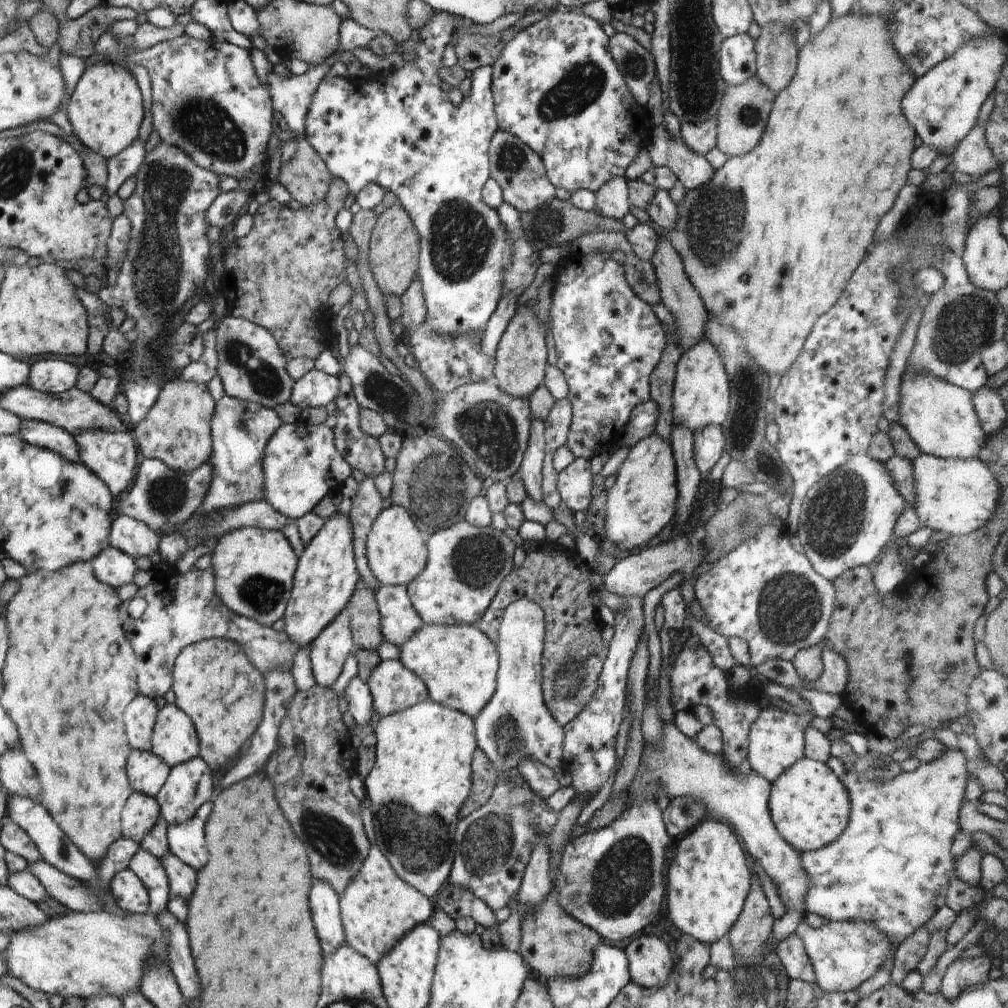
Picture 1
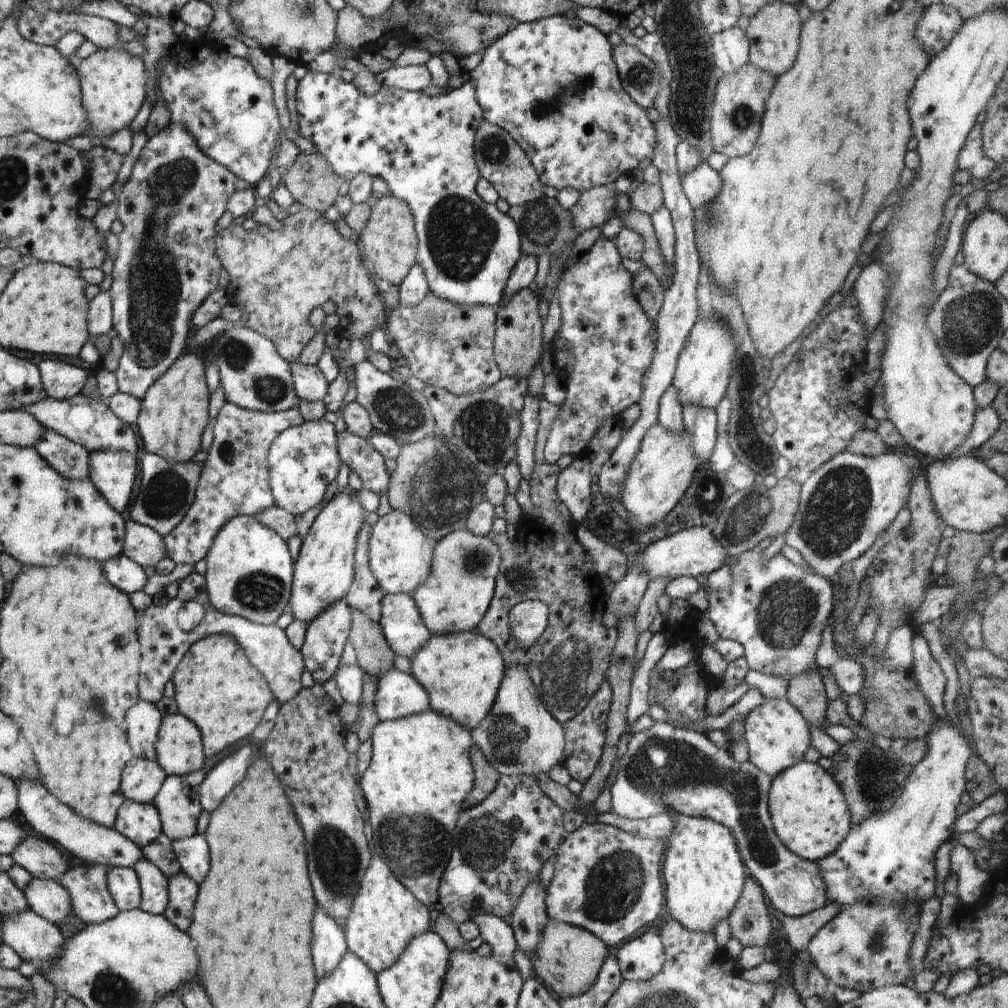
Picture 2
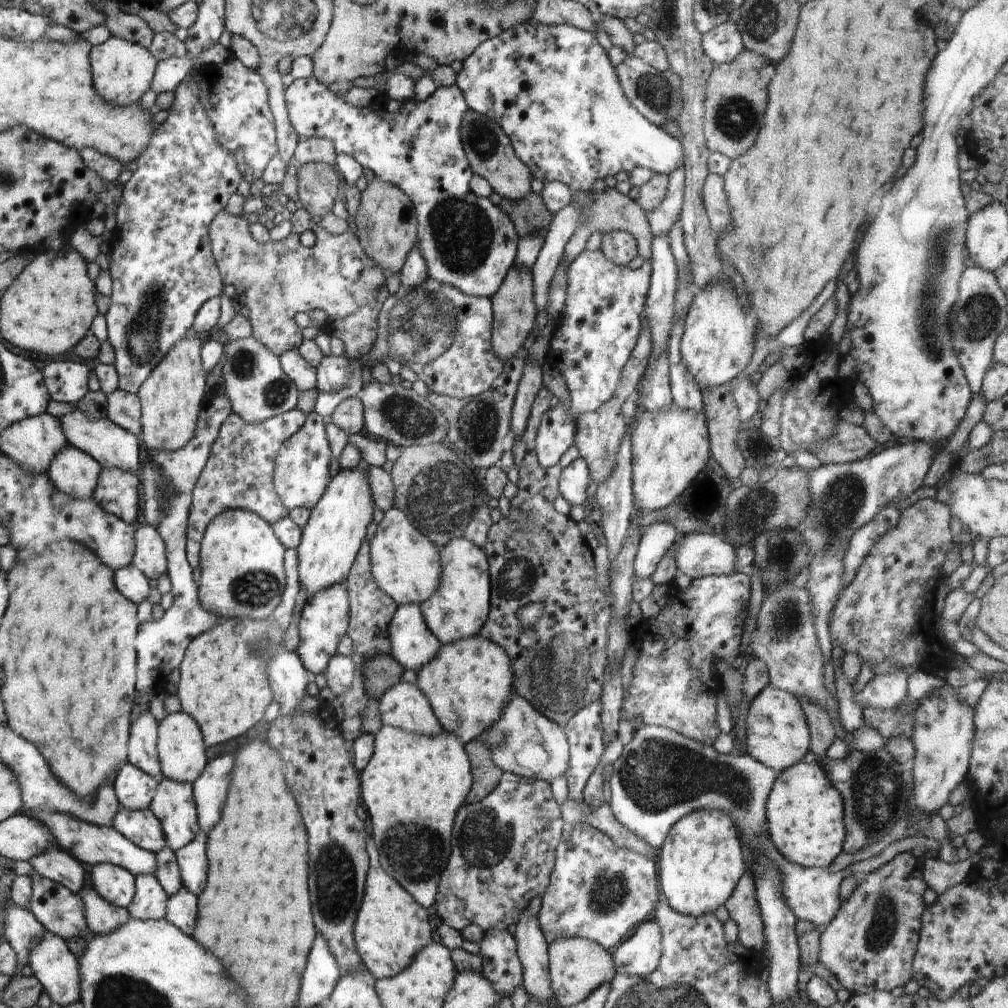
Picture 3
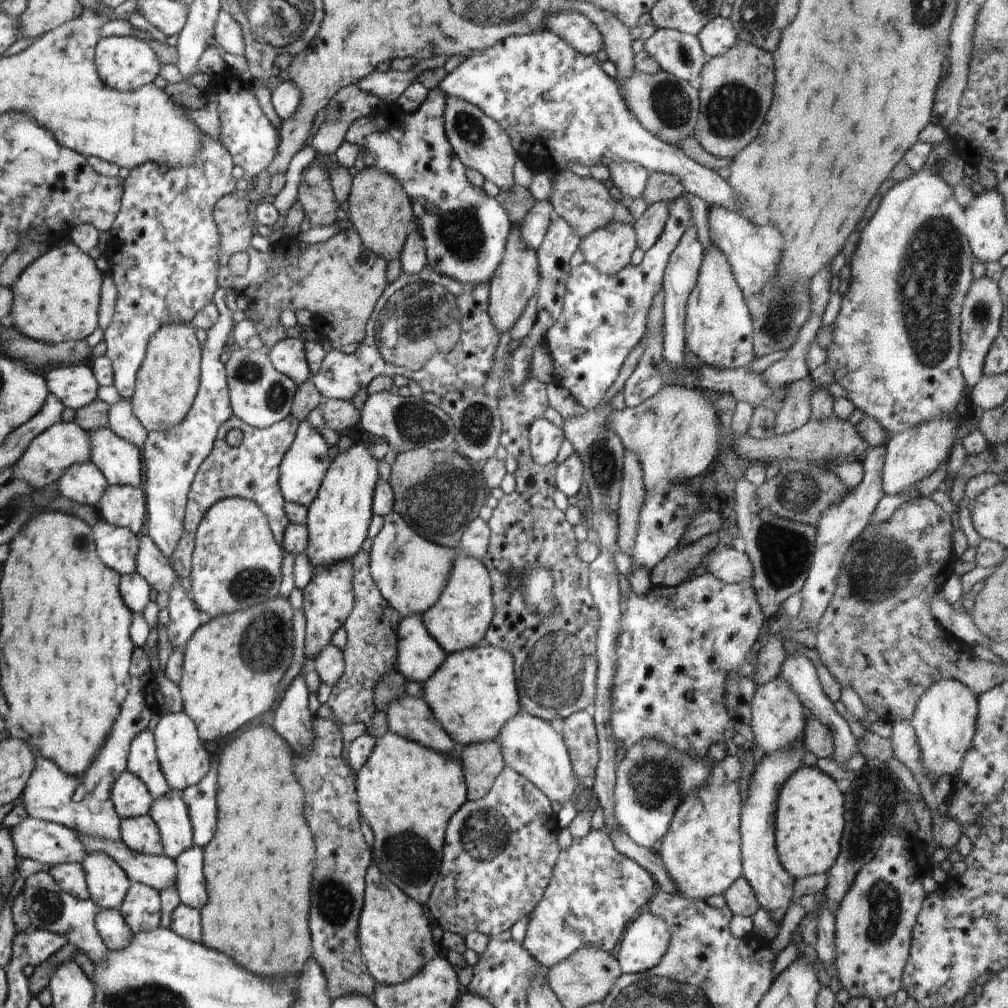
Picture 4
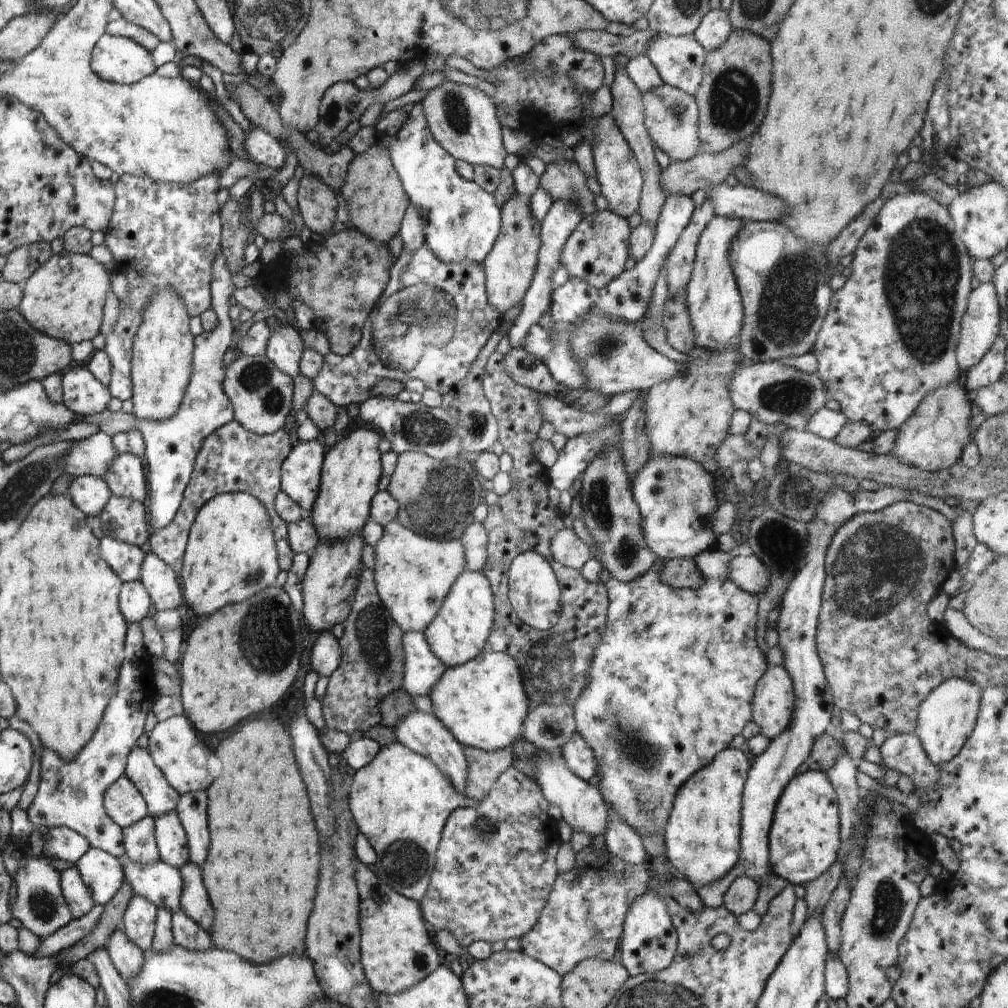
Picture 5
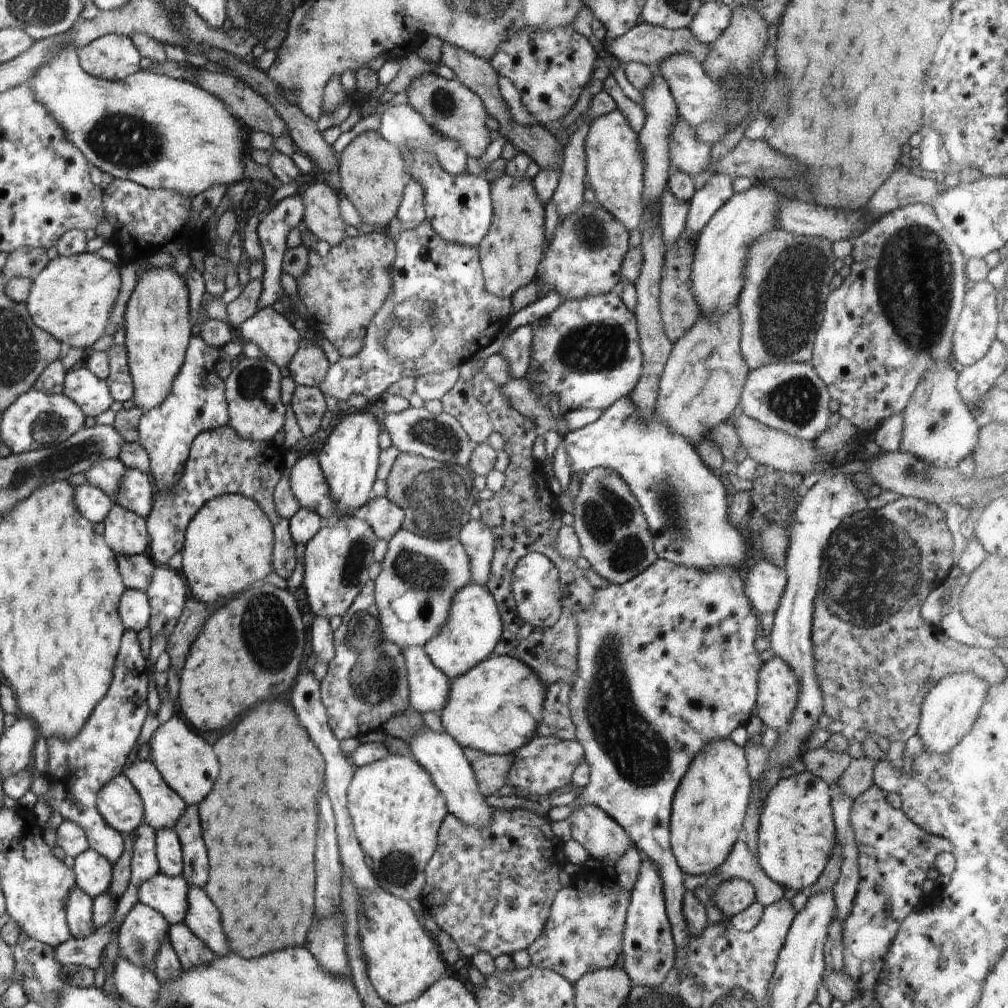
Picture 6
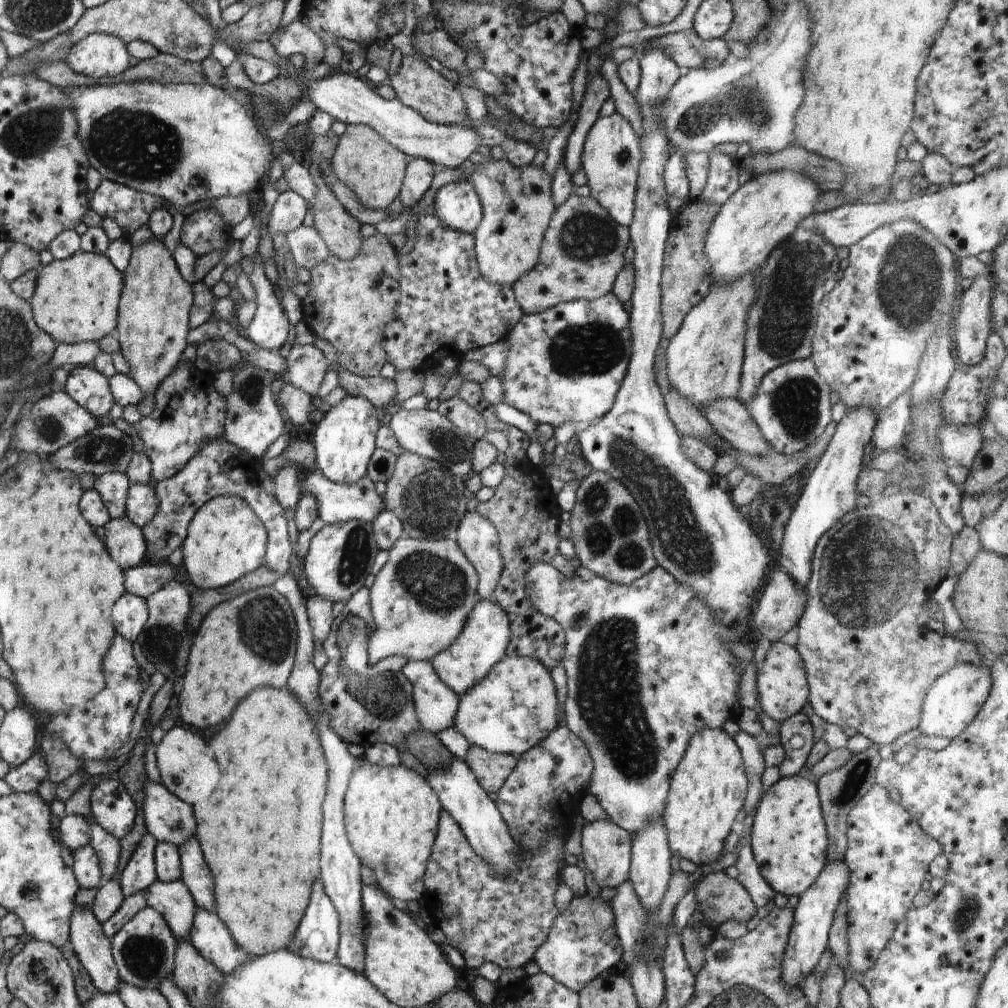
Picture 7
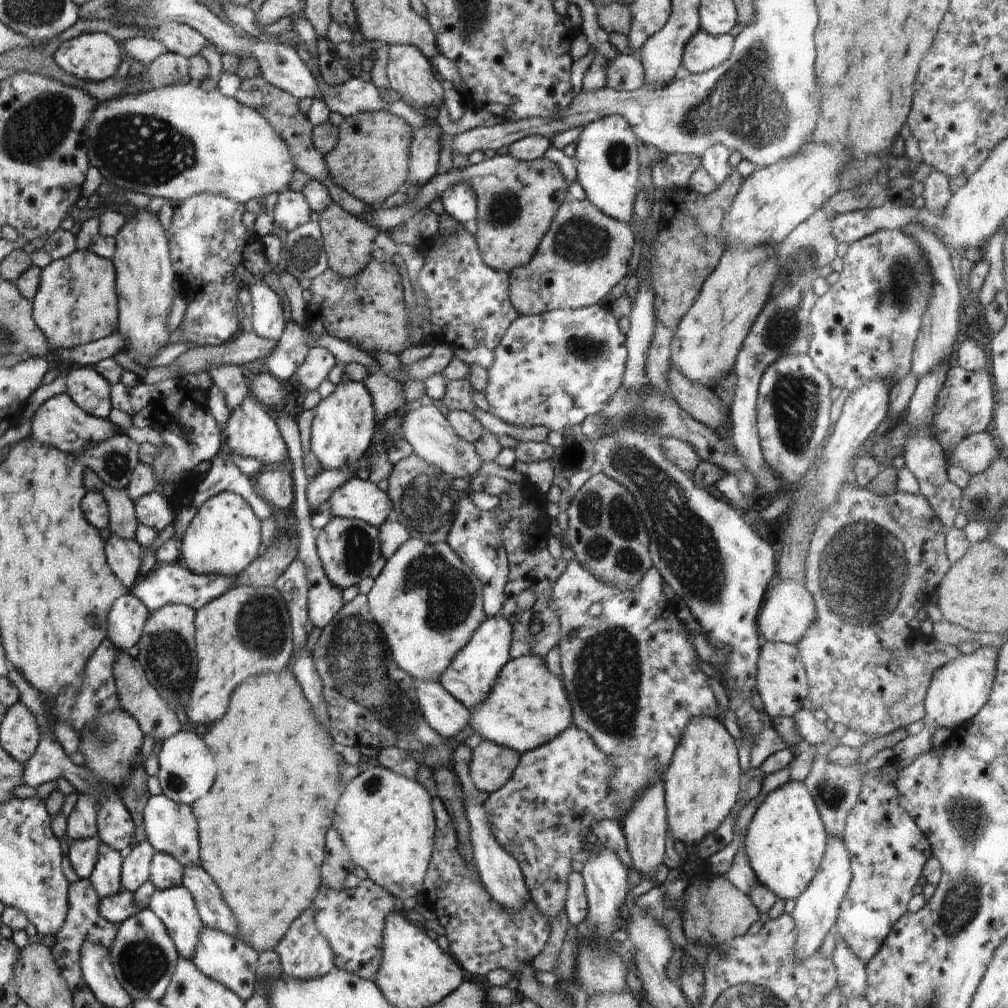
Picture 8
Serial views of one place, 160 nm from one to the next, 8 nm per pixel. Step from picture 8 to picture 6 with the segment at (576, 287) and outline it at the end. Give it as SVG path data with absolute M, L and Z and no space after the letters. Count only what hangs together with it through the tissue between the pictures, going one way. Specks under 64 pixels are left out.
M586 203L578 205L578 208L563 219L559 219L553 232L549 246L545 249L542 260L538 265L537 278L534 283L528 283L519 288L511 296L511 315L529 304L544 297L547 292L558 292L561 300L585 299L589 296L605 295L619 289L621 282L621 266L630 244L628 243L629 230L619 223L602 205L587 207Z

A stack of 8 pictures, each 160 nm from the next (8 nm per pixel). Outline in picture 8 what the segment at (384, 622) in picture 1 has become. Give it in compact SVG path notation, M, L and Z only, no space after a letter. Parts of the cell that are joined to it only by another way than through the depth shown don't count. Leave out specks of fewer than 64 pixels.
M415 680L415 690L426 724L432 728L432 731L438 732L438 735L442 738L449 739L458 735L470 722L471 712L462 702L456 700L450 692L447 692L439 680Z

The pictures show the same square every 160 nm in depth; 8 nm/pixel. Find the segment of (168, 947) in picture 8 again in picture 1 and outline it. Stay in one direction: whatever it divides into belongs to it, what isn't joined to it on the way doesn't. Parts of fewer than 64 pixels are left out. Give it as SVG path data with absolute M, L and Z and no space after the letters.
M140 848L131 858L129 868L132 869L149 890L149 907L154 915L167 910L169 899L169 878L165 868L154 855Z

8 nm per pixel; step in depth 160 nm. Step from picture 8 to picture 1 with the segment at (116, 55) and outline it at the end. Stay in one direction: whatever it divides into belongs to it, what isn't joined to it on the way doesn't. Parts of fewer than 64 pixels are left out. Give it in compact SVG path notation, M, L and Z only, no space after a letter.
M98 61L85 69L84 74L78 80L72 98L65 108L73 134L81 141L84 147L100 153L105 159L116 156L125 150L134 139L138 138L138 130L141 128L144 114L144 102L140 96L140 88L124 65L112 61Z

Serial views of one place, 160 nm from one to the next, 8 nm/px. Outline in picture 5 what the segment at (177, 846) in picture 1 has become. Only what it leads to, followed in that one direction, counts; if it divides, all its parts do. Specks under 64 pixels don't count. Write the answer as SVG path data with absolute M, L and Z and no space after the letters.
M188 862L184 867L180 867L179 871L183 878L180 909L210 935L210 926L214 922L214 910L202 882L201 868Z

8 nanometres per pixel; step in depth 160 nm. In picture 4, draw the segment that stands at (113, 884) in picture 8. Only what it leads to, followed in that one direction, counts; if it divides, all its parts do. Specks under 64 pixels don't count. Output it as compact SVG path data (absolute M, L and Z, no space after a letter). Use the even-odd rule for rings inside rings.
M143 647L134 650L129 668L130 686L120 704L120 714L116 716L107 739L84 774L76 776L66 774L58 768L53 760L44 757L37 758L37 768L20 801L24 804L29 817L58 823L84 837L121 840L121 818L117 815L113 802L110 800L111 790L115 780L127 768L127 756L132 739L138 733L146 730L150 724L150 718L159 708L154 700L156 680L153 676L154 671L150 668L149 659ZM80 784L86 786L87 795L80 802L74 802L72 796Z

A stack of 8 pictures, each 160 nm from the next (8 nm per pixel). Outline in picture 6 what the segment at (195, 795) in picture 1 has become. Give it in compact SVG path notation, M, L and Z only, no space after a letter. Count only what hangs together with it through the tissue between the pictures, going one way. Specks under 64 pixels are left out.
M173 828L155 831L155 845L160 871L169 877L181 876L184 872L183 854L176 831Z

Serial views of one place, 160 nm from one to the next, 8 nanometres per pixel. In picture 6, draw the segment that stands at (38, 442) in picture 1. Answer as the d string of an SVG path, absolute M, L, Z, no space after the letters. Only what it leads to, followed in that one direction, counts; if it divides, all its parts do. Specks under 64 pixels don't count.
M89 482L76 487L75 500L80 512L94 522L104 522L113 508L110 496Z

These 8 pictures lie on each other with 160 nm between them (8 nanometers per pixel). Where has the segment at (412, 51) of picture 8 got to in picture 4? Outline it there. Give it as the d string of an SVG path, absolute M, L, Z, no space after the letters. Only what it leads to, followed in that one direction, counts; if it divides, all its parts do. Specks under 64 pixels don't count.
M447 95L443 127L446 138L465 167L480 172L485 180L491 180L500 191L506 192L510 187L513 188L516 183L512 171L518 156L512 148L510 137L493 118L475 104L457 96Z

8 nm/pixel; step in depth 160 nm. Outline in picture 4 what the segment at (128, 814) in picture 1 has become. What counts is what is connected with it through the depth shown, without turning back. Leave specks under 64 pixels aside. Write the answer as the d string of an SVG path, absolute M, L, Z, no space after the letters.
M149 814L121 819L120 832L123 843L136 852L152 856L163 854L158 827Z

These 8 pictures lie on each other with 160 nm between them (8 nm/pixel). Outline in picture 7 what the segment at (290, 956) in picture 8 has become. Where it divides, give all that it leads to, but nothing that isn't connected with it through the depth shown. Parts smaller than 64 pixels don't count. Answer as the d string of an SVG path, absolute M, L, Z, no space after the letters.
M322 879L314 884L312 898L306 907L304 916L298 923L298 928L291 938L287 948L299 957L318 961L321 963L332 963L336 961L339 947L339 916L328 895L324 892Z

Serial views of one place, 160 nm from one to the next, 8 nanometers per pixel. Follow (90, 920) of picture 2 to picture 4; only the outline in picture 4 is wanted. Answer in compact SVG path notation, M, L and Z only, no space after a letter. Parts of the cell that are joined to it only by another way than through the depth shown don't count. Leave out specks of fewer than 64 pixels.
M117 909L98 911L96 927L109 951L119 951L130 946L134 932Z

